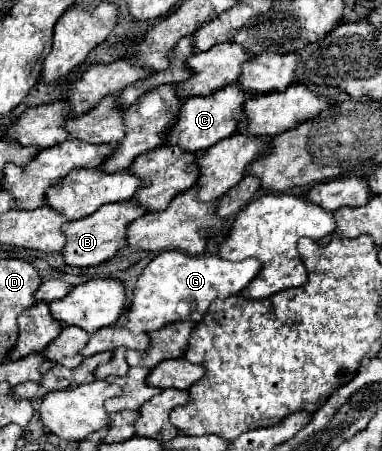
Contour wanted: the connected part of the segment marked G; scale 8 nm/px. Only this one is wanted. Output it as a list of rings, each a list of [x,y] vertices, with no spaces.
[[[179,250],[161,252],[143,268],[137,280],[133,302],[127,314],[127,328],[139,334],[139,332],[159,330],[177,320],[199,322],[205,318],[209,304],[213,300],[239,294],[259,274],[259,270],[261,270],[261,264],[255,258],[231,262],[217,254],[191,256]]]

